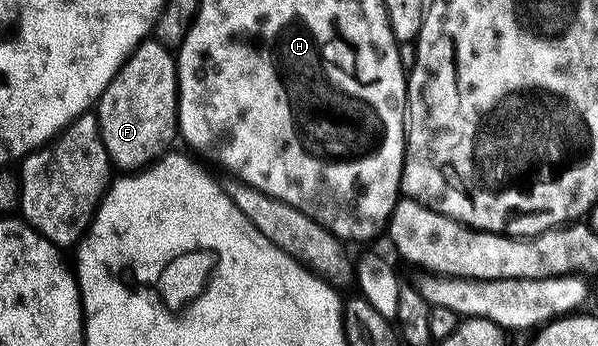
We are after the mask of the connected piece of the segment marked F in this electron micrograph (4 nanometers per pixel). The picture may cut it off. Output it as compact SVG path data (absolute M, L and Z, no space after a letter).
M154 39L143 41L105 87L97 102L99 137L107 159L119 171L142 171L177 141L179 82L172 50Z

